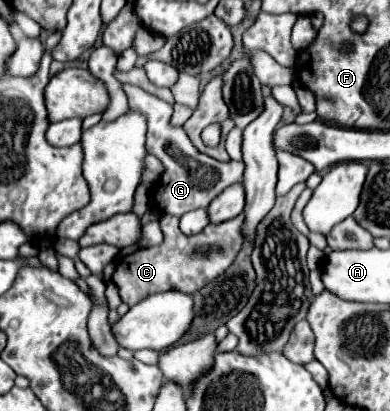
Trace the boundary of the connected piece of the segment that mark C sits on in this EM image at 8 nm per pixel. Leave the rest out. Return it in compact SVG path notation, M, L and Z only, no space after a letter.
M240 213L238 217L234 217L230 221L222 221L216 225L210 223L196 235L184 235L178 227L178 217L162 215L160 227L168 229L168 237L164 239L164 243L158 247L136 249L134 253L126 255L118 263L118 267L112 275L112 281L120 289L122 301L128 305L136 305L152 293L172 291L172 289L194 295L206 283L210 283L212 279L222 275L232 265L232 261L236 259L236 255L244 243L242 241L242 223L244 223L244 213Z

